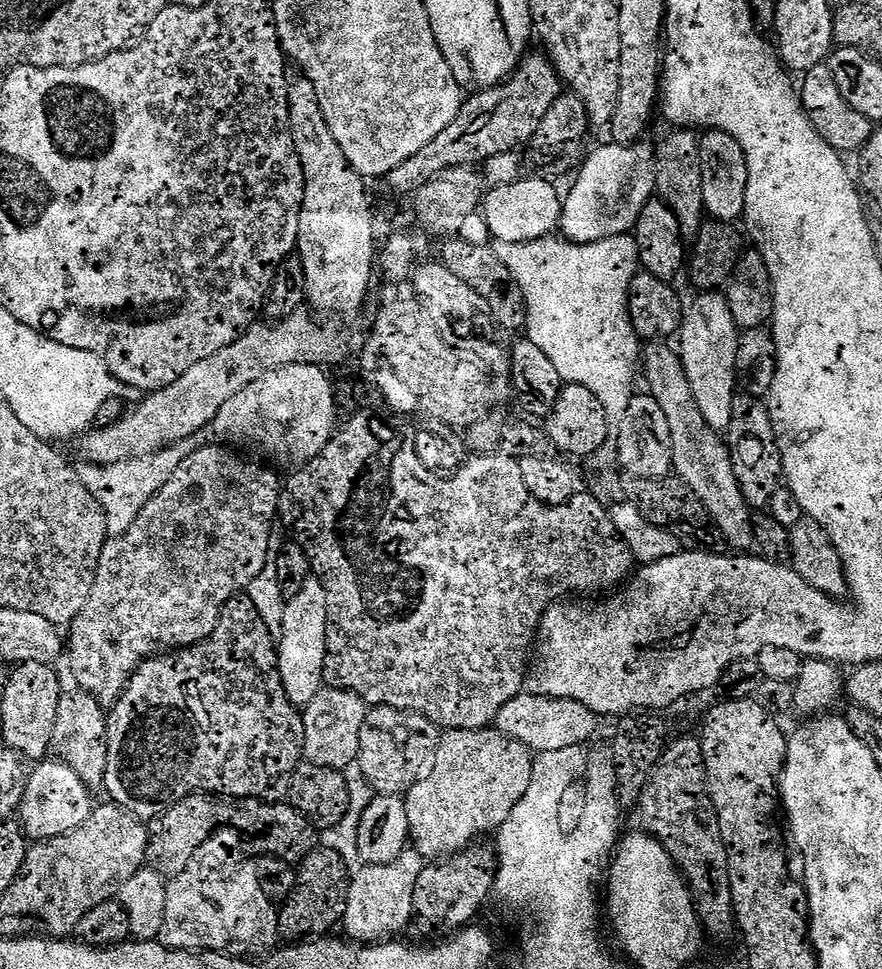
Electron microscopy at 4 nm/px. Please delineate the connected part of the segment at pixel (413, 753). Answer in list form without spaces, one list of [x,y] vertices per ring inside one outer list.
[[[376,706],[372,712],[363,717],[360,725],[360,754],[359,763],[364,763],[364,776],[373,788],[376,796],[403,797],[425,775],[426,769],[433,763],[436,748],[440,745],[441,729],[437,728],[431,720],[404,708],[390,708]]]

